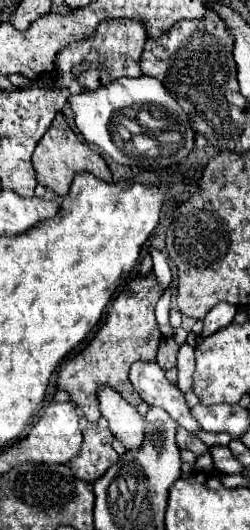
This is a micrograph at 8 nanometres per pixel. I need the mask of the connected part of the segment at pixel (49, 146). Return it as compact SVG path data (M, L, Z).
M57 112L57 118L47 128L45 136L35 146L31 162L37 172L37 182L43 184L45 188L53 190L57 196L65 196L69 192L71 182L73 182L75 174L79 174L79 172L91 172L93 176L97 176L99 180L105 180L105 182L111 180L111 172L109 172L105 160L75 136L75 132L67 126L65 118L59 112Z

